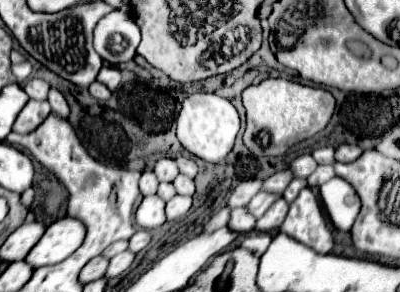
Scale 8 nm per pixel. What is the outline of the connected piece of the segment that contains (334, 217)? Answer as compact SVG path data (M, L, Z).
M333 177L319 189L321 201L325 205L327 215L331 217L331 223L339 231L349 231L359 215L361 201L351 183L347 183L341 177Z

